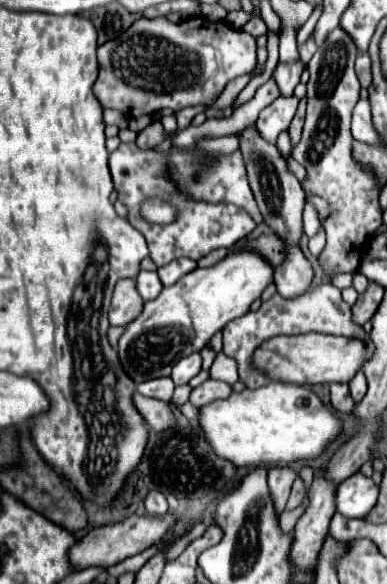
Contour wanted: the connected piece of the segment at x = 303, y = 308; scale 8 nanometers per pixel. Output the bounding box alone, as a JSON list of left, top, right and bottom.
[224,284,368,388]

